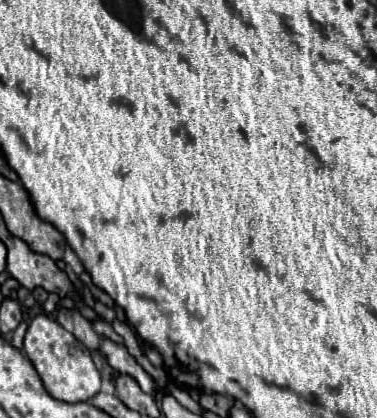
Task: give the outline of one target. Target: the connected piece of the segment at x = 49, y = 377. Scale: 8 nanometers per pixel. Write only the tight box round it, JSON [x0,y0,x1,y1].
[25,314,101,402]

